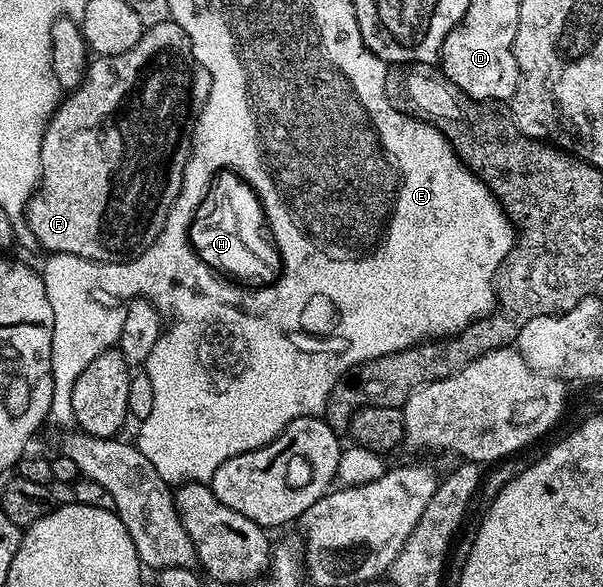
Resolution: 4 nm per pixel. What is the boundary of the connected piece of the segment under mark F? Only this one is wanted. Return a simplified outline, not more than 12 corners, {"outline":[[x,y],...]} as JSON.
{"outline":[[173,20],[95,57],[24,217],[128,262],[182,187],[208,72]]}

